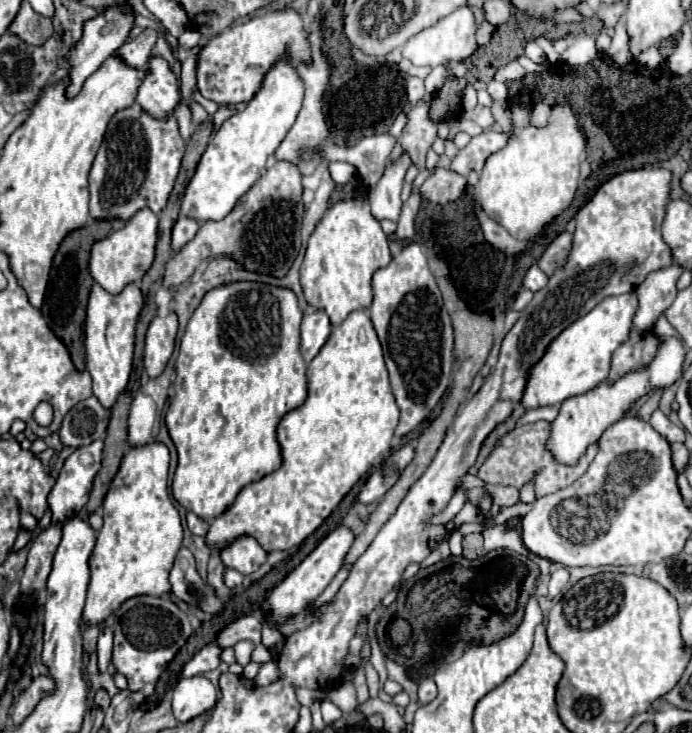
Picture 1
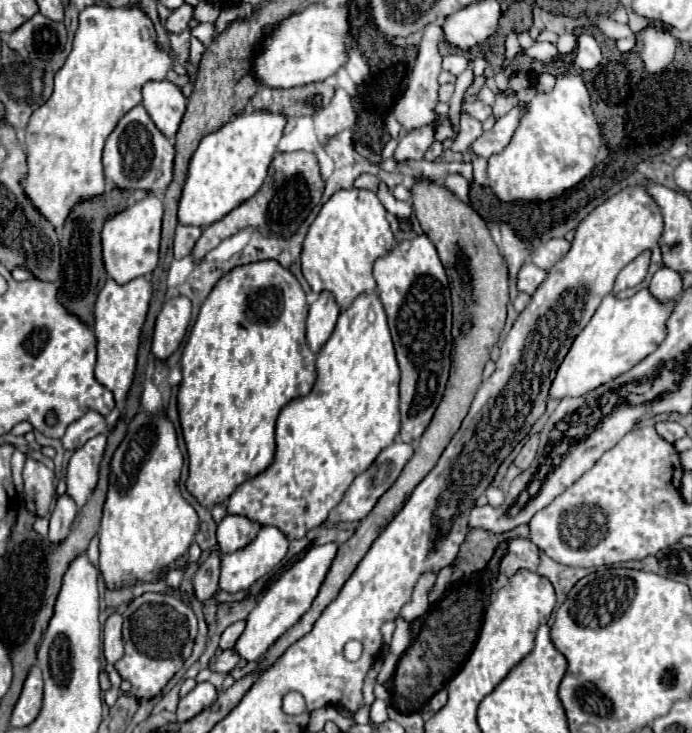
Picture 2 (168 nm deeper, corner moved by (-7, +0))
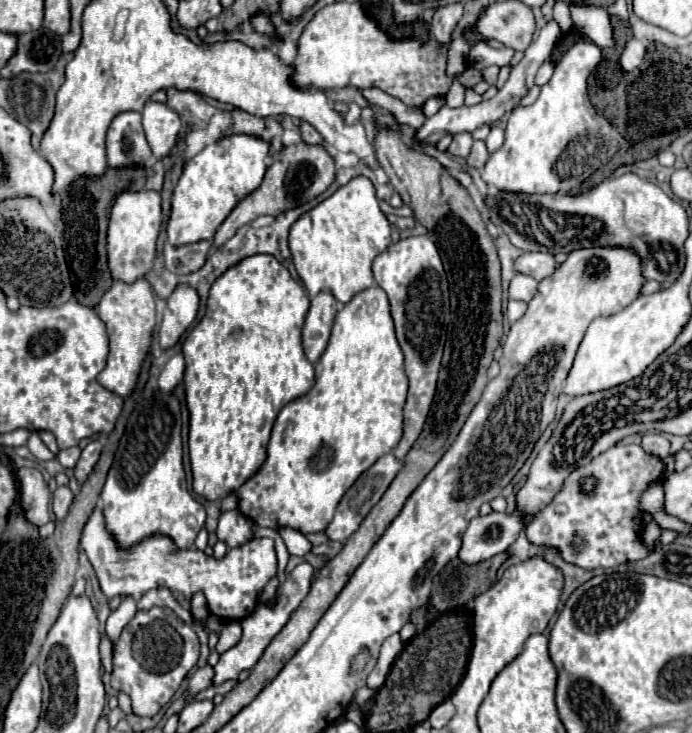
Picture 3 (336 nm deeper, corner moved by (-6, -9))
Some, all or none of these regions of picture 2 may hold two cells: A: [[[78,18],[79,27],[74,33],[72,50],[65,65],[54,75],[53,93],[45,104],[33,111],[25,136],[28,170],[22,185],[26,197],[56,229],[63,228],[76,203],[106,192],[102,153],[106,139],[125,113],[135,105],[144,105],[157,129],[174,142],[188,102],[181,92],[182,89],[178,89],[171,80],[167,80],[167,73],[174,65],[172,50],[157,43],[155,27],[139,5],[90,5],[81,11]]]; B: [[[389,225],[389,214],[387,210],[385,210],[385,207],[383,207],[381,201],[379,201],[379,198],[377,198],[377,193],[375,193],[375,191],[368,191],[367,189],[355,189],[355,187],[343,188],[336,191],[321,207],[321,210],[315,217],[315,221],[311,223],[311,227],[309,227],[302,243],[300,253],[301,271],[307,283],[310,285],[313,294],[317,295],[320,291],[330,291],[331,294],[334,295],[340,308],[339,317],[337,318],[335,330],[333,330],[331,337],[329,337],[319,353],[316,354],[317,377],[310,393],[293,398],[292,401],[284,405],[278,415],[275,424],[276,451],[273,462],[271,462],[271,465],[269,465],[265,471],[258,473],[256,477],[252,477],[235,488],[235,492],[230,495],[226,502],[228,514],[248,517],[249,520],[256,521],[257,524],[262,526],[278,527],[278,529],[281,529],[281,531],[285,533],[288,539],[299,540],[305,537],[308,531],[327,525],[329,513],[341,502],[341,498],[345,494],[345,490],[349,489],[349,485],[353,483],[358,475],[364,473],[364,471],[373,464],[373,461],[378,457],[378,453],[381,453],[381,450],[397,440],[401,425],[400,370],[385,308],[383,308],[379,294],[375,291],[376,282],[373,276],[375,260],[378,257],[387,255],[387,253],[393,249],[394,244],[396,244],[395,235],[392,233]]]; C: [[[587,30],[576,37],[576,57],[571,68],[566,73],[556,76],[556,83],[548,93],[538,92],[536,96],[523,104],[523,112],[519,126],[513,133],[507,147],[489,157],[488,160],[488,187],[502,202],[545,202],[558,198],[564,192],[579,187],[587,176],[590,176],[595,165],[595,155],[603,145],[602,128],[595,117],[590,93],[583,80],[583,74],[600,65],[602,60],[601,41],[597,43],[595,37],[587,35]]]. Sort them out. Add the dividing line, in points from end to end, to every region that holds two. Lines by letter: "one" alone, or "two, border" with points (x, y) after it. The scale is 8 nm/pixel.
A: two, border (166, 78), (162, 80), (149, 80), (142, 87), (142, 103)
B: two, border (374, 291), (361, 292), (345, 308), (340, 310)
C: one

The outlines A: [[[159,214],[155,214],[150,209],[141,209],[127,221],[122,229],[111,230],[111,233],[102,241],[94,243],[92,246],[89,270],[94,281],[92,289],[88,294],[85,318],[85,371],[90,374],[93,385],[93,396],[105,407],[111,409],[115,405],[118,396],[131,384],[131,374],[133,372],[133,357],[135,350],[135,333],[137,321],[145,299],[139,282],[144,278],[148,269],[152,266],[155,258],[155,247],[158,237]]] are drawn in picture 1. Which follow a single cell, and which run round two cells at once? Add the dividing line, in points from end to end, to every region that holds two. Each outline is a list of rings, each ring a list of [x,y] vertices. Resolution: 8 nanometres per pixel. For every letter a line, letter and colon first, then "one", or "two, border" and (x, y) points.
A: two, border (94, 282), (97, 282), (111, 294), (118, 294), (128, 284), (135, 283), (137, 285)

